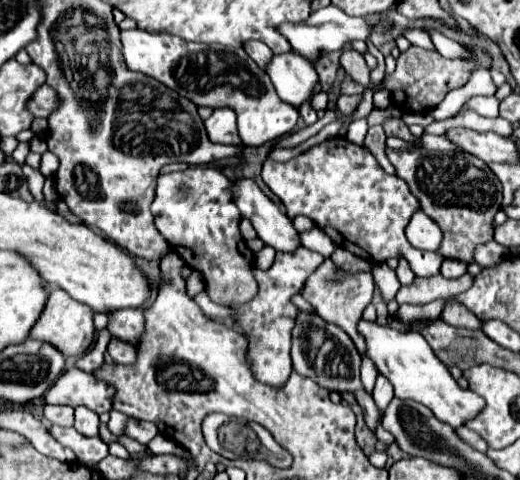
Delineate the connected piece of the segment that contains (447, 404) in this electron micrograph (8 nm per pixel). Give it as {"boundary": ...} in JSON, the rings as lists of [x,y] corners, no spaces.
{"boundary":[[[359,319],[357,323],[359,335],[365,339],[367,351],[365,355],[377,365],[377,369],[393,383],[395,397],[399,399],[413,399],[425,407],[429,407],[435,417],[451,427],[465,425],[471,417],[483,409],[483,399],[469,389],[461,389],[457,381],[451,377],[447,367],[435,357],[429,343],[423,339],[423,335],[409,331],[397,331],[389,325],[379,325],[377,321],[365,321]]]}

